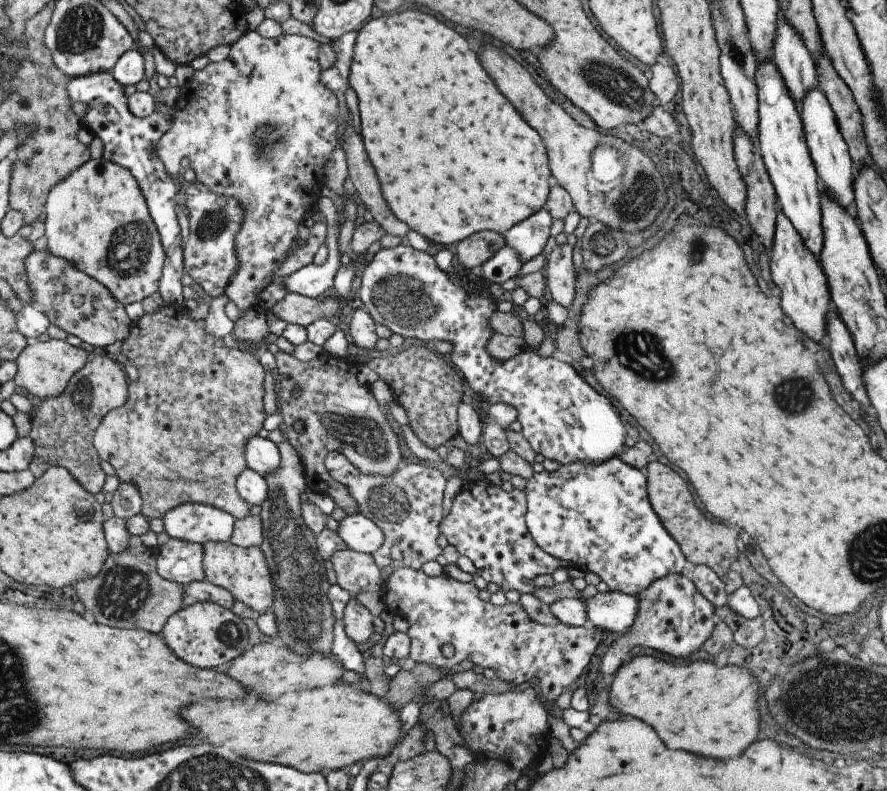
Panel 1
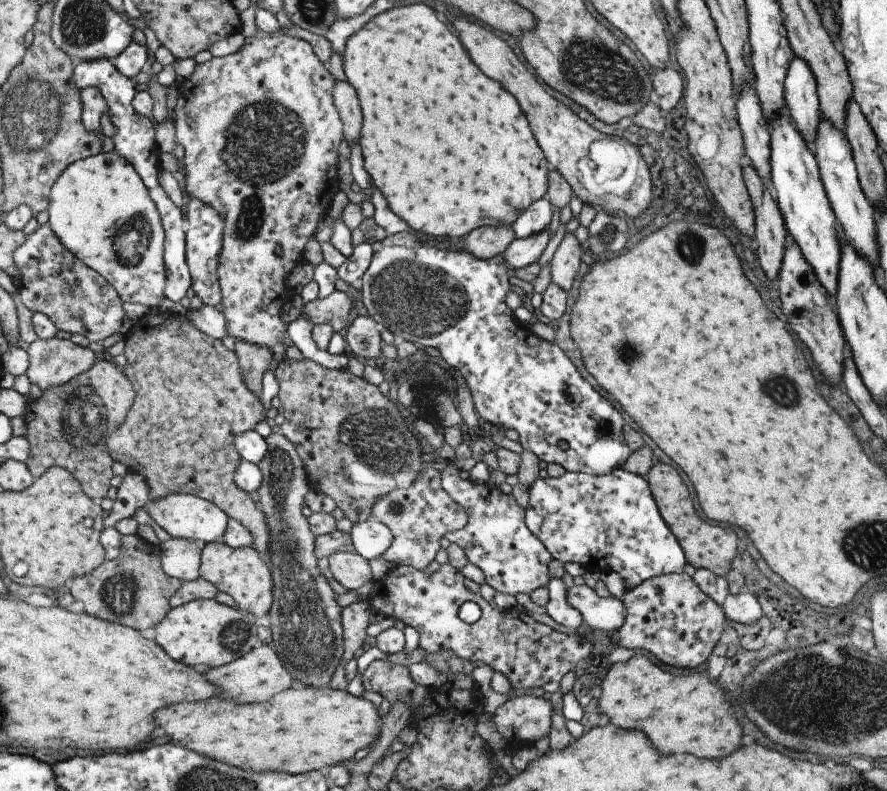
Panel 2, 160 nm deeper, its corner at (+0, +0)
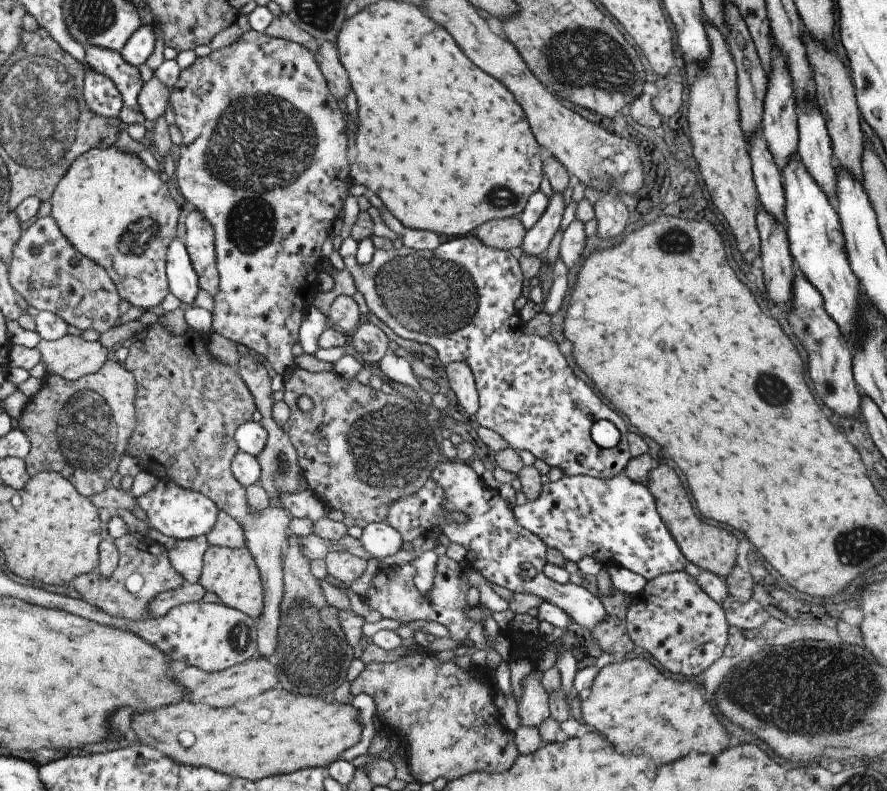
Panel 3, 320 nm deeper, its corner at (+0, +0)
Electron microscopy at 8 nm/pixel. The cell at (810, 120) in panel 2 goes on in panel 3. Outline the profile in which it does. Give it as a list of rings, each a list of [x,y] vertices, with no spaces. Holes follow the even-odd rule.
[[[806,99],[805,105],[796,108],[798,126],[797,160],[805,167],[815,184],[826,194],[830,202],[835,200],[836,166],[825,123],[817,106]]]

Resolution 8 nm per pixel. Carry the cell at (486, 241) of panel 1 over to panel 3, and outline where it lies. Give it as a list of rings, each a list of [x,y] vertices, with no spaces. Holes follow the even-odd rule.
[[[517,216],[489,219],[476,228],[475,236],[485,246],[516,253],[526,233]]]

